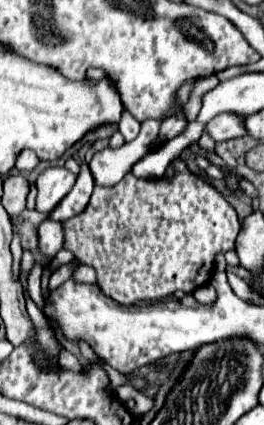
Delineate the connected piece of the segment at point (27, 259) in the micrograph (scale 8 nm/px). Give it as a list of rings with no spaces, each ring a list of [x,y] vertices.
[[[28,250],[23,251],[22,260],[21,260],[22,272],[20,273],[20,276],[19,276],[23,289],[27,289],[26,277],[27,277],[28,271],[33,267],[35,263],[36,261],[32,253]]]

